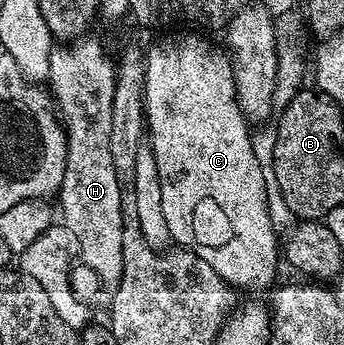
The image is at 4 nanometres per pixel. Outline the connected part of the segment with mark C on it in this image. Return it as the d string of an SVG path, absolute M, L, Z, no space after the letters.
M184 30L179 34L168 34L161 44L156 44L152 49L146 52L146 63L144 65L144 114L146 117L146 140L152 149L154 154L154 162L158 166L158 182L162 182L162 214L166 214L166 226L170 226L170 234L173 241L179 247L187 248L189 252L198 254L198 258L202 258L202 262L208 263L210 266L214 266L214 270L227 284L231 284L233 288L237 290L243 290L243 288L268 288L273 287L272 279L276 276L276 259L279 261L282 256L281 249L278 247L278 240L276 244L276 236L278 236L278 230L270 222L270 210L268 209L268 203L266 202L266 182L262 178L262 166L258 162L258 158L254 154L254 146L252 145L253 133L250 131L250 125L245 120L242 110L238 106L236 101L236 87L234 86L234 70L232 69L232 61L223 47L215 48L210 41L204 36L195 36L195 31Z

